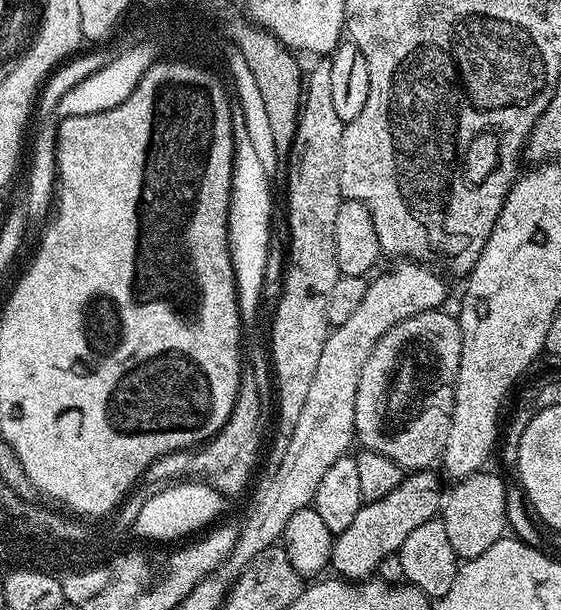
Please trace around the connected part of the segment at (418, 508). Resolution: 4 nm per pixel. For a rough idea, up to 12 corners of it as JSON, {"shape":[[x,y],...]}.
{"shape":[[409,472],[335,534],[330,565],[369,580],[441,512],[441,474]]}

